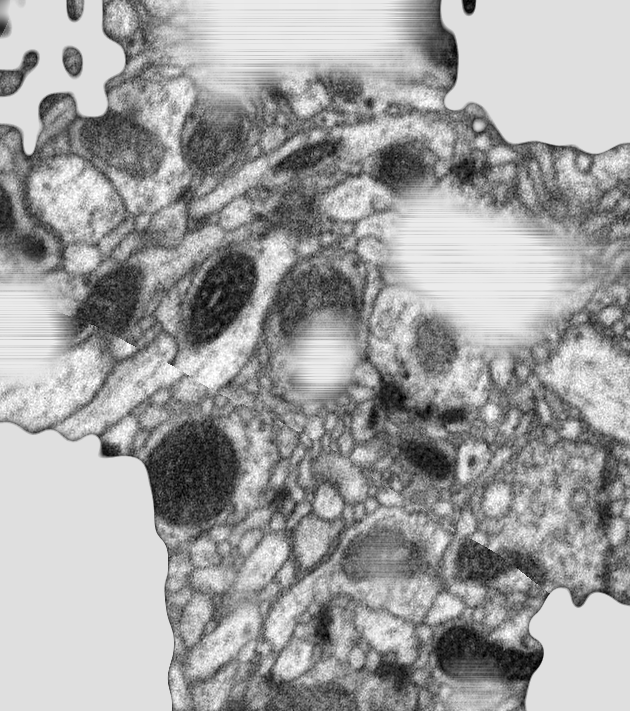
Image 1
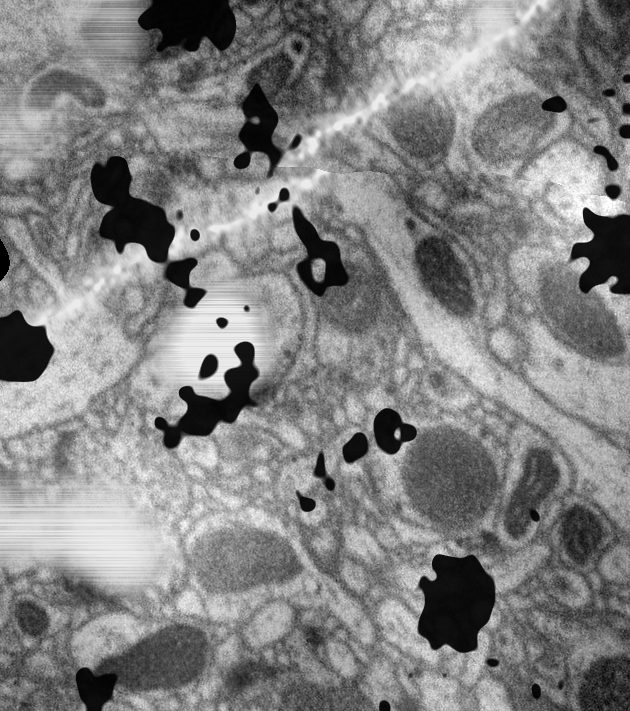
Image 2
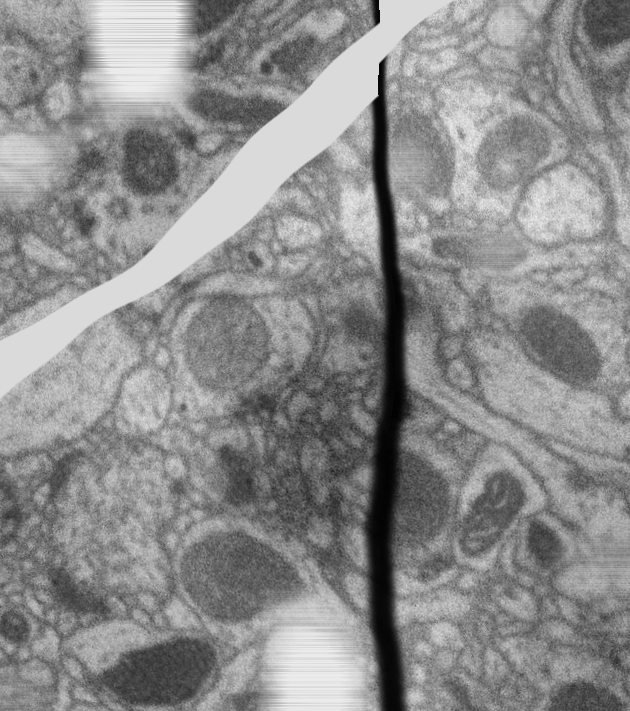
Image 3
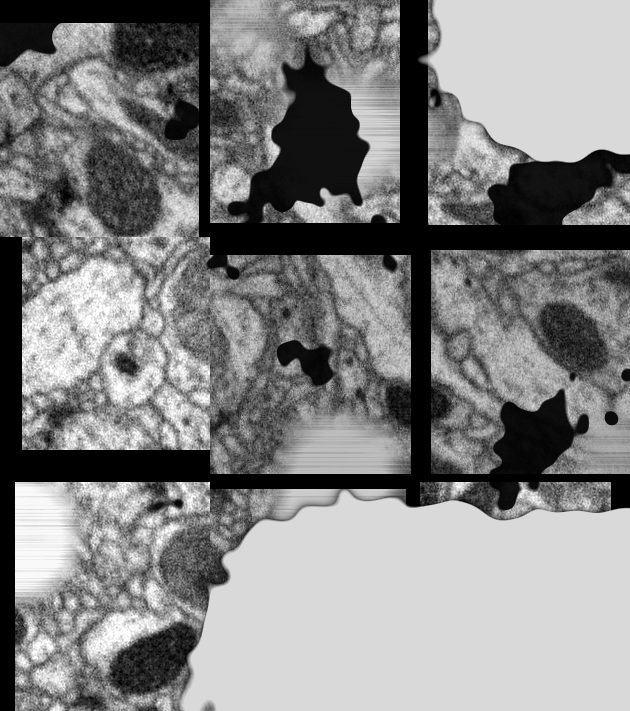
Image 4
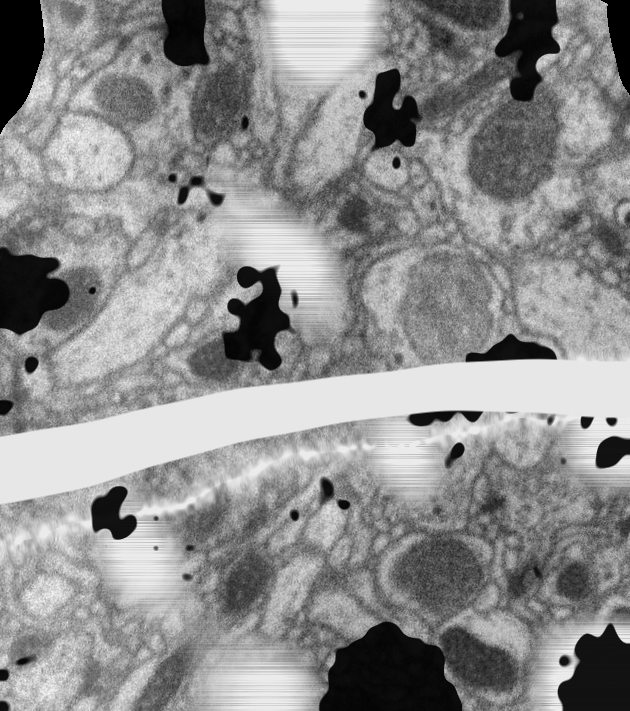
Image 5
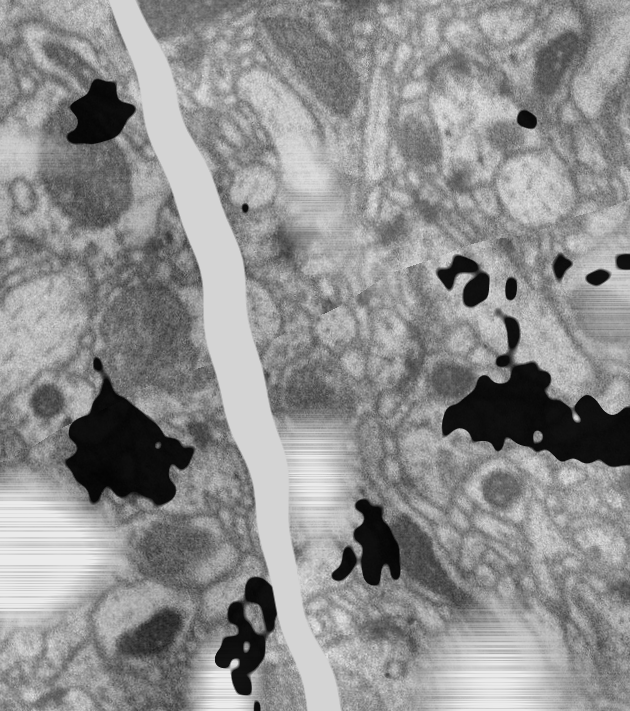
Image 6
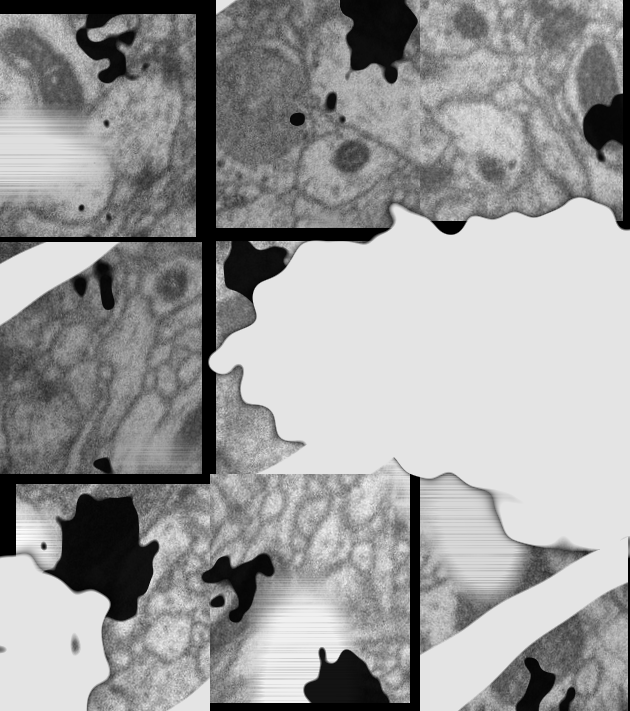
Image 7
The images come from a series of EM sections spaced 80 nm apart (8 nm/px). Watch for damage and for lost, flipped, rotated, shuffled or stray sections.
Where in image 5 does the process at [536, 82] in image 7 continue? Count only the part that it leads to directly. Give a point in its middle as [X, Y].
[436, 575]

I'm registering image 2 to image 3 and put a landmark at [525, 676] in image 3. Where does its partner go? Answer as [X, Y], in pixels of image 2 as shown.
[561, 653]

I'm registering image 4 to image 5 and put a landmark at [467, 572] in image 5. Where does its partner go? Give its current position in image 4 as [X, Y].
[169, 560]

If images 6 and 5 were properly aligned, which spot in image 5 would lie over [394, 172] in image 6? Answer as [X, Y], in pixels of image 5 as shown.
[246, 142]

